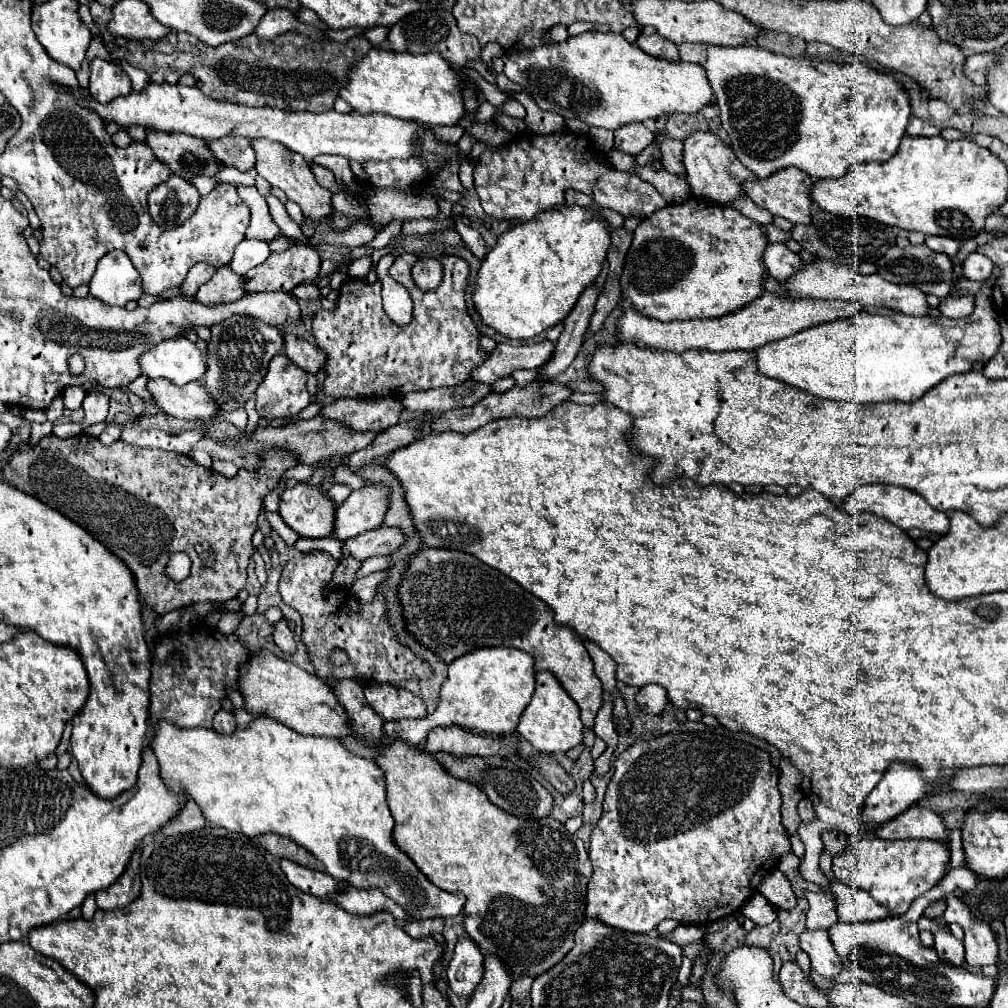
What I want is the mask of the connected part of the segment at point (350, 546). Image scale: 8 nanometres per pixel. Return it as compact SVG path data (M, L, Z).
M379 526L371 532L363 532L345 542L343 554L351 554L357 560L367 560L377 554L391 554L407 542L407 536L397 526Z

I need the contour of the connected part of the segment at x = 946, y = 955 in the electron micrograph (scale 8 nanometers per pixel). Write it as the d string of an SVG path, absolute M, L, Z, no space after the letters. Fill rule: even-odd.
M921 916L919 920L919 928L921 930L931 930L935 936L935 950L939 954L941 960L947 960L951 964L963 964L965 962L965 950L963 950L963 942L957 940L943 924L935 924L933 920Z

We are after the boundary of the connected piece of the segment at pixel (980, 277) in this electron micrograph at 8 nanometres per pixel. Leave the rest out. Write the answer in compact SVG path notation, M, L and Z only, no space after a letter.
M973 252L963 260L963 276L967 280L985 282L991 276L991 270L993 270L993 262L979 252Z

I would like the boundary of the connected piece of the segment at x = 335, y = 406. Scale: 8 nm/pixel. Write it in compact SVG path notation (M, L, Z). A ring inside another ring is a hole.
M395 398L383 400L337 400L321 410L321 414L341 420L353 430L385 430L399 422L403 406Z

